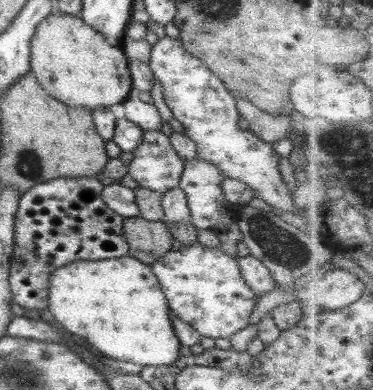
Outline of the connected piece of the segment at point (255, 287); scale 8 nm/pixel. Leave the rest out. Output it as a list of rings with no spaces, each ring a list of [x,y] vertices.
[[[252,255],[239,257],[236,258],[236,263],[246,286],[256,294],[256,297],[276,289],[272,275],[256,257],[252,257]]]

